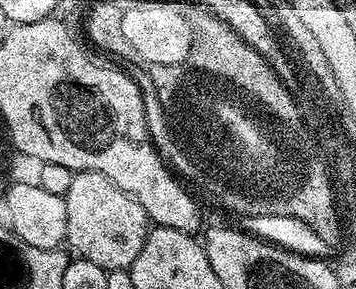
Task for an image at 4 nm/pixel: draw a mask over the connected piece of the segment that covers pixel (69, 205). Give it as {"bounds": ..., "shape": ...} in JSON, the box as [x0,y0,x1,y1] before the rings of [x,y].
{"bounds":[66,172,148,270],"shape":[[[75,172],[72,187],[68,187],[66,199],[67,246],[75,249],[77,256],[104,270],[129,269],[140,255],[148,232],[148,218],[144,207],[130,197],[116,183],[99,173]]]}

